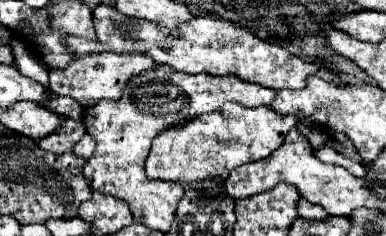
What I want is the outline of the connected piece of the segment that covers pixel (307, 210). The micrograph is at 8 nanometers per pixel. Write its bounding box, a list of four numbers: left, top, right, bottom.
[297,199,329,219]

